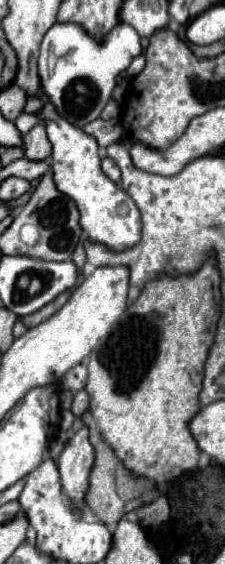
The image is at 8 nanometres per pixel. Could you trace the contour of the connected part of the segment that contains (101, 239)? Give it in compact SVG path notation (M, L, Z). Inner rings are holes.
M45 99L45 107L43 111L39 113L39 119L45 123L47 127L47 135L49 135L49 141L53 145L53 155L51 155L51 169L53 169L53 177L55 177L55 185L57 189L67 195L69 199L75 201L79 213L81 213L81 219L79 219L79 225L81 229L89 235L89 241L93 243L101 243L105 245L107 249L115 251L115 253L121 253L121 251L127 251L131 247L135 247L139 241L141 241L141 215L139 215L139 209L135 207L135 201L123 191L119 189L103 171L101 171L101 159L97 155L97 141L95 137L87 135L83 129L67 123L63 117L55 115L55 107L51 107L51 103L47 103Z

